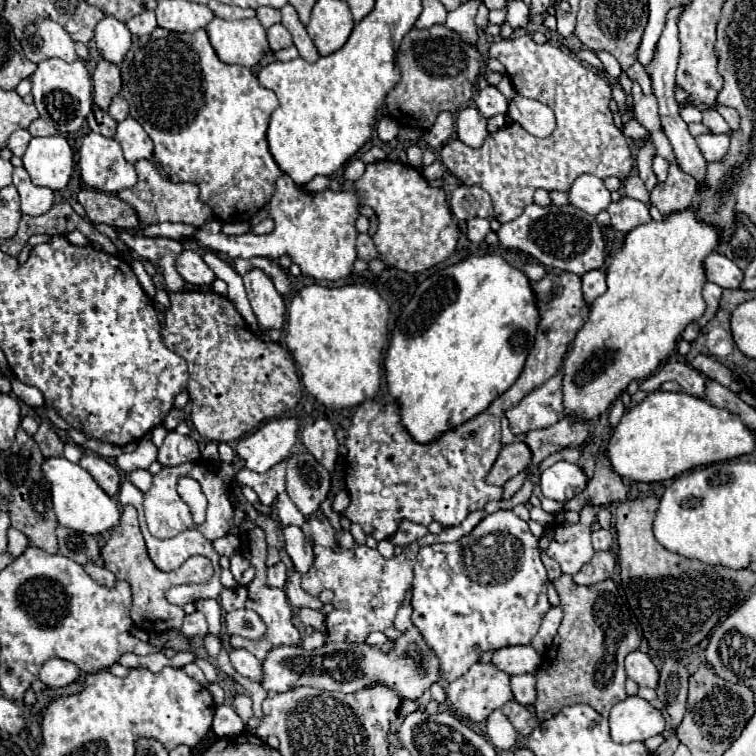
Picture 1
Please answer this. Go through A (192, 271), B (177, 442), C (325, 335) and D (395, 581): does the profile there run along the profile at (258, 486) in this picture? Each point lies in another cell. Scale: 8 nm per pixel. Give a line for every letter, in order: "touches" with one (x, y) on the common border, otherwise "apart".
A: apart
B: apart
C: apart
D: touches (276, 497)

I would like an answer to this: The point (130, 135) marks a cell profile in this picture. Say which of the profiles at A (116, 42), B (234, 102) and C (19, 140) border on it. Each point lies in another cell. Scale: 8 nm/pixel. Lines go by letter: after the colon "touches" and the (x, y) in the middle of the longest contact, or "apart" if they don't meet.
A: apart
B: touches (146, 134)
C: apart

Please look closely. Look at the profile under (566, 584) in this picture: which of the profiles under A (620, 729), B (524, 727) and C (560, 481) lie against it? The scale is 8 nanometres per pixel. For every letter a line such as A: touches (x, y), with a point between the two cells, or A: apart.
A: touches (615, 704)
B: touches (534, 714)
C: apart

